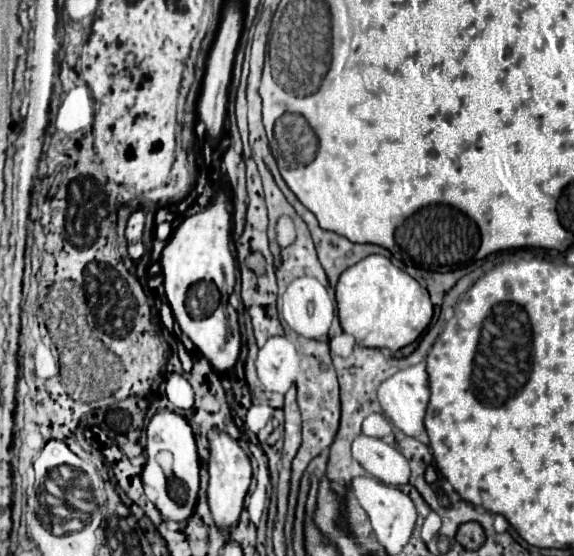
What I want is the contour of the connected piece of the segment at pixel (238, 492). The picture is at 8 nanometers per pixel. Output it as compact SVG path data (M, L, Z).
M216 431L216 437L208 437L208 439L210 439L208 505L210 505L210 511L212 511L216 525L228 531L238 523L242 503L244 503L244 495L246 495L250 479L252 479L252 467L250 467L250 459L248 459L246 451L228 433Z

